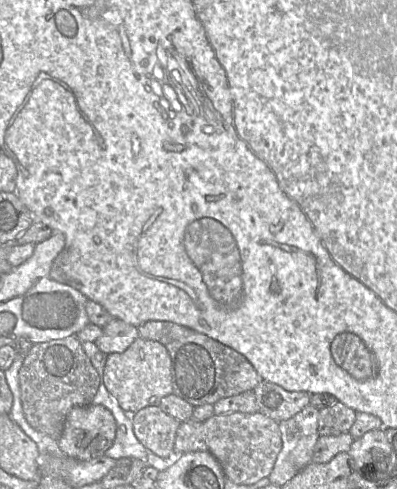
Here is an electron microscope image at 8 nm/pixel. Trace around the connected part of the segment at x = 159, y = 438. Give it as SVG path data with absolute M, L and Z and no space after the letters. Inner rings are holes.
M158 405L147 406L132 416L136 438L153 454L173 459L175 438L180 421L165 413Z

